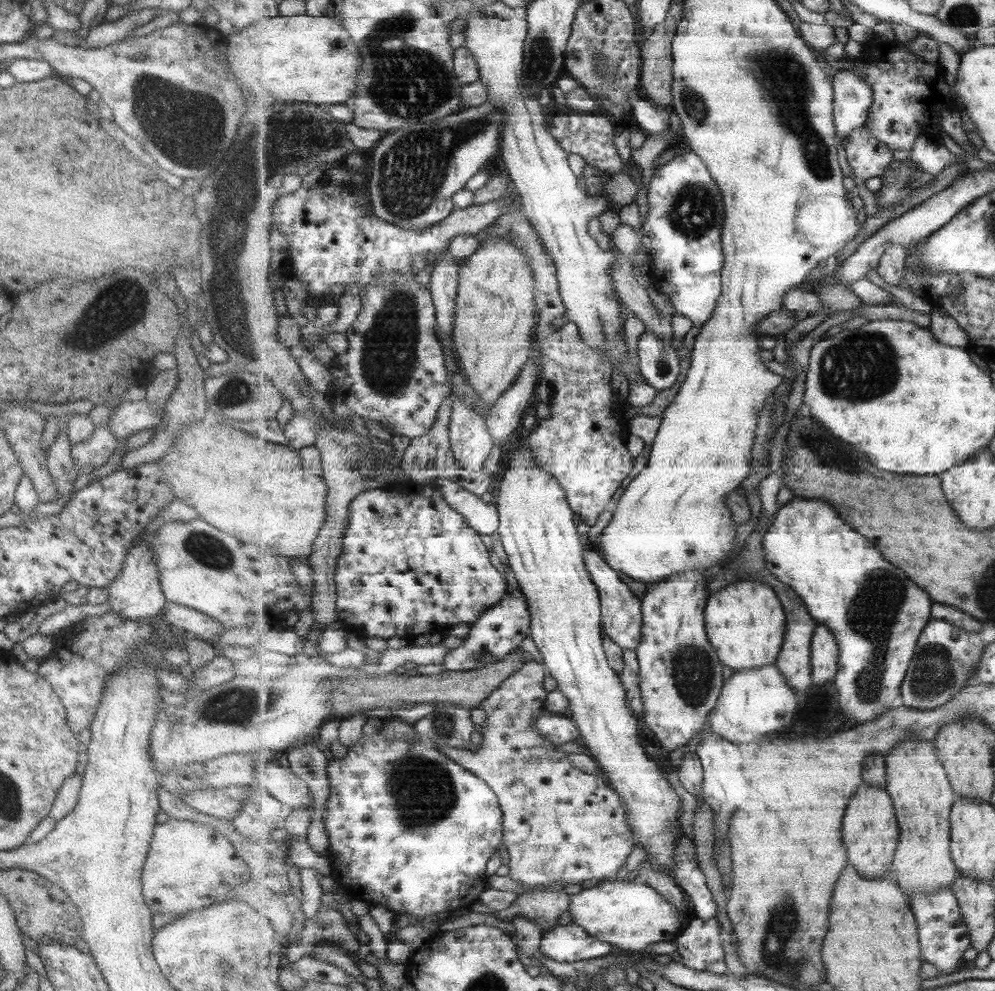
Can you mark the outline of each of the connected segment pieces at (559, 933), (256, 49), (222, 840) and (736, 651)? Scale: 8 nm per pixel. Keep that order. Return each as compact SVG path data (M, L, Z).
M573 922L556 926L544 933L540 951L559 962L573 962L601 958L611 953L611 944L597 940Z
M276 16L253 21L247 28L226 36L225 62L247 96L249 92L273 92L279 100L305 100L305 104L331 106L347 103L355 94L355 80L363 65L360 46L352 39L341 19L320 16Z
M168 817L163 824L153 826L140 881L151 914L183 914L225 901L240 884L250 882L250 872L229 839L217 830Z
M732 583L710 596L705 610L708 637L721 662L734 672L776 664L788 631L788 618L777 594L768 584Z

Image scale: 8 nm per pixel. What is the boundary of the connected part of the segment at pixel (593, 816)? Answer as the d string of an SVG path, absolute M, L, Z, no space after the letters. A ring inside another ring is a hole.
M529 659L482 702L488 721L483 728L482 745L476 751L441 744L433 747L476 773L497 793L504 812L504 845L510 855L511 879L529 886L547 886L553 882L594 885L615 878L635 850L636 840L621 799L607 780L575 768L565 753L555 749L557 744L542 738L536 730L536 718L545 710L547 676L545 664Z

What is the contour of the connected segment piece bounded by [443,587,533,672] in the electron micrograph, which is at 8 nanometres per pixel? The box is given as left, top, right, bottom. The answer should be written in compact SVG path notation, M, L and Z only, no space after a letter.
M519 587L513 591L510 590L499 605L489 609L481 619L472 623L470 635L463 639L463 645L451 649L443 666L446 670L461 672L477 670L489 664L501 662L521 646L523 638L530 636L531 618L533 617L529 613L529 603L522 589Z

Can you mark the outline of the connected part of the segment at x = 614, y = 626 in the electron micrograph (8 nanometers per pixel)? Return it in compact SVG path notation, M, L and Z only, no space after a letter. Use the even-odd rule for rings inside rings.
M585 550L585 564L601 593L605 634L609 635L624 650L637 651L642 643L642 638L644 638L642 600L637 598L620 576L617 577L617 572L597 552Z

